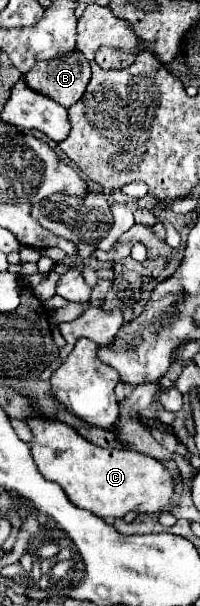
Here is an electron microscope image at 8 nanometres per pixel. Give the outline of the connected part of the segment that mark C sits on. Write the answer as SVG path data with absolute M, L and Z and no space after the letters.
M28 415L26 425L34 435L28 445L36 467L48 481L58 483L76 507L88 509L104 519L124 517L130 511L142 515L168 509L172 499L172 475L154 457L130 449L96 447L70 425L38 415Z

